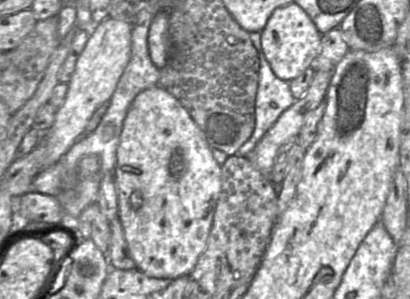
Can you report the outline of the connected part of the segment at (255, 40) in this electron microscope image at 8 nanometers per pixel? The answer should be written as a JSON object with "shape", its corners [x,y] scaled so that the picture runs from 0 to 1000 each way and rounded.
{"shape":[[[612,107],[607,124],[624,161],[634,201],[632,274],[622,334],[622,425],[610,462],[583,495],[578,518],[607,522],[644,448],[661,428],[683,385],[720,338],[705,274],[680,264],[661,234],[637,154],[637,110]]]}

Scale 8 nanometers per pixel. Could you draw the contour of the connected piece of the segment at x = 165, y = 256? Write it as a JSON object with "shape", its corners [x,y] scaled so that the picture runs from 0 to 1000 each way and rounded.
{"shape":[[[385,284],[341,308],[327,328],[312,365],[285,495],[276,589],[288,659],[288,726],[298,746],[305,803],[317,853],[332,883],[332,896],[354,920],[385,933],[427,933],[449,920],[463,920],[505,819],[527,682],[539,642],[541,555],[524,535],[498,445],[468,398],[459,371],[422,318]]]}

